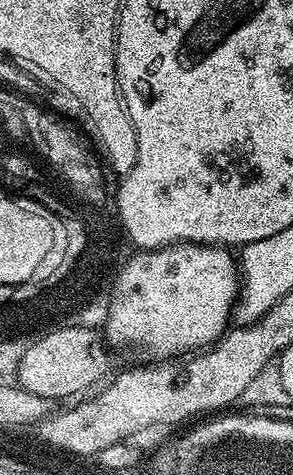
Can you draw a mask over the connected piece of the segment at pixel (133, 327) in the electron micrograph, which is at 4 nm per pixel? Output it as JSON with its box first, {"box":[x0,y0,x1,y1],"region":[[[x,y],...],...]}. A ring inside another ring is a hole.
{"box":[103,242,239,362],"region":[[[174,242],[166,244],[156,250],[141,250],[136,254],[130,255],[121,265],[121,269],[123,270],[121,284],[117,284],[117,296],[113,295],[113,306],[108,314],[106,314],[106,320],[103,325],[104,339],[108,341],[112,347],[134,348],[139,355],[146,356],[144,359],[149,362],[160,362],[170,358],[181,358],[186,354],[196,354],[208,348],[209,345],[214,344],[217,340],[220,340],[230,327],[234,304],[238,301],[239,293],[239,264],[234,254],[232,256],[229,252],[232,251],[225,246],[195,244],[192,242]]]}

